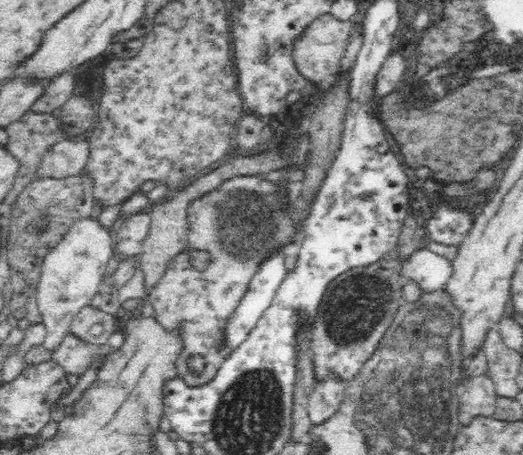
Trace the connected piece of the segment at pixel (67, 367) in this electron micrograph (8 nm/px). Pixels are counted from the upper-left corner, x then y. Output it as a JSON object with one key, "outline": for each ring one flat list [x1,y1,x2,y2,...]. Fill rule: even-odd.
{"outline":[[67,334,61,347,52,353,52,359,73,379,82,376,92,361,89,344]]}

